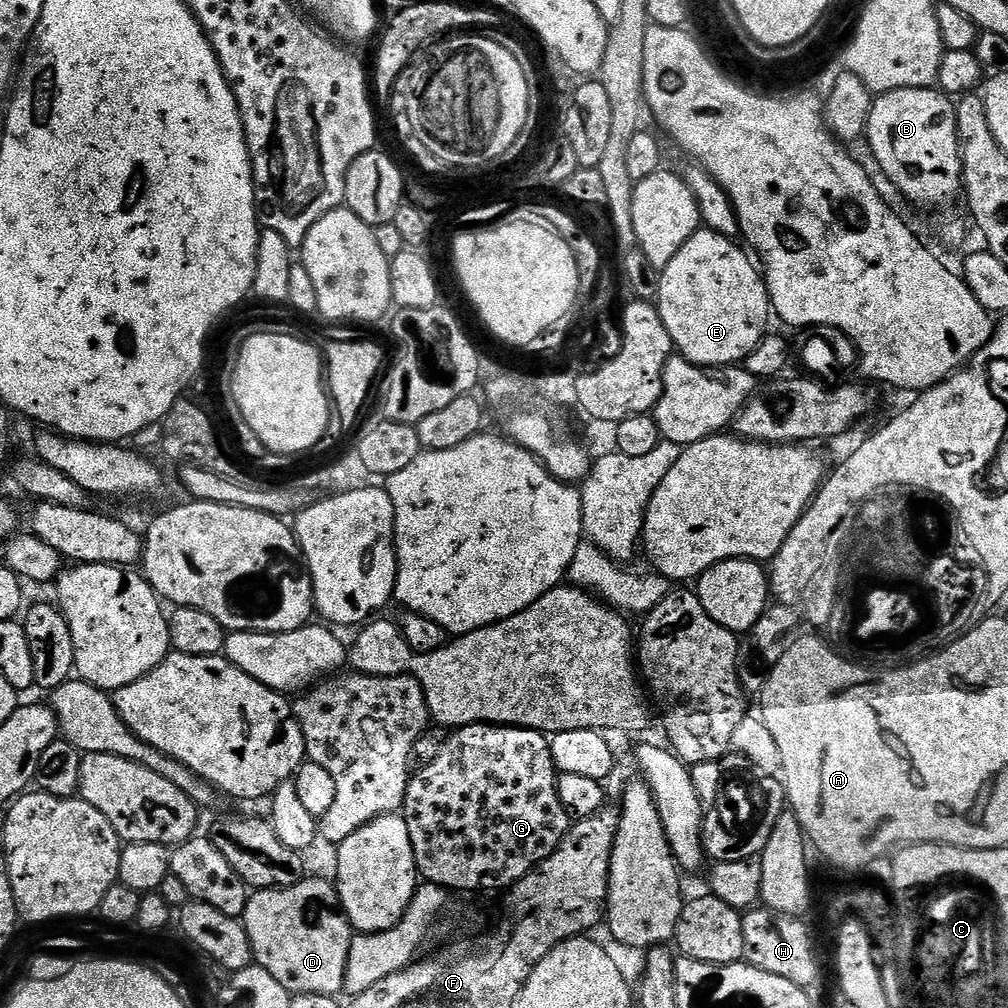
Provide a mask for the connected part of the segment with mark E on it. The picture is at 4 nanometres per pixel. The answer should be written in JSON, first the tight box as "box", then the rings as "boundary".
{"box":[659,230,768,368],"boundary":[[[697,230],[659,273],[660,317],[675,351],[702,368],[739,365],[766,335],[768,288],[753,257],[736,243],[716,232]]]}

